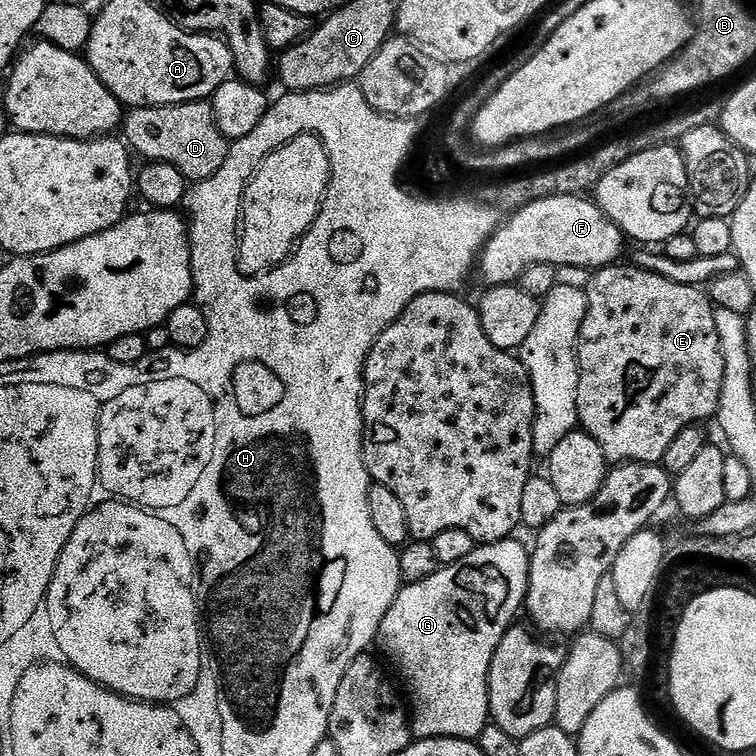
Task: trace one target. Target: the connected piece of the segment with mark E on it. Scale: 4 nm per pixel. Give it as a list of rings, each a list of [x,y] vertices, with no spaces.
[[[617,262],[610,268],[602,268],[591,273],[592,281],[586,284],[588,305],[586,318],[582,322],[580,343],[576,345],[576,357],[580,359],[580,377],[578,378],[578,414],[579,427],[590,433],[594,442],[602,446],[609,465],[622,464],[660,464],[670,447],[670,442],[682,434],[682,430],[703,425],[703,420],[711,421],[716,415],[722,398],[722,378],[724,377],[724,355],[718,338],[716,325],[716,308],[709,293],[694,286],[682,286],[678,282],[670,282],[670,278],[662,278],[658,274],[650,274],[646,270],[629,266],[623,268],[623,263]]]

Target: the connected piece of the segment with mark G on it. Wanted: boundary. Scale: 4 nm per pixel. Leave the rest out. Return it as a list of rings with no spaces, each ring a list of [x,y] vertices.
[[[516,538],[499,540],[493,544],[480,544],[462,562],[454,562],[441,566],[436,573],[426,582],[414,582],[404,584],[400,593],[394,598],[390,610],[386,610],[386,618],[382,618],[378,644],[384,647],[384,652],[396,663],[396,668],[400,671],[400,676],[404,679],[404,684],[412,688],[412,704],[410,700],[410,723],[412,734],[416,740],[435,740],[437,738],[447,738],[449,740],[470,740],[475,741],[482,734],[484,727],[490,723],[488,714],[488,675],[490,674],[490,662],[494,658],[494,650],[498,650],[498,642],[508,632],[509,628],[517,623],[516,615],[522,612],[528,599],[528,571],[530,570],[530,552],[526,547],[516,541]]]

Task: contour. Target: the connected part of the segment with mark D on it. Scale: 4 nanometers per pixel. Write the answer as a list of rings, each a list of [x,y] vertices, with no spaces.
[[[208,102],[133,108],[123,117],[122,136],[137,157],[145,156],[143,159],[153,164],[174,166],[190,182],[210,179],[218,174],[218,170],[222,170],[222,162],[226,162],[230,143],[222,130],[218,130]]]

